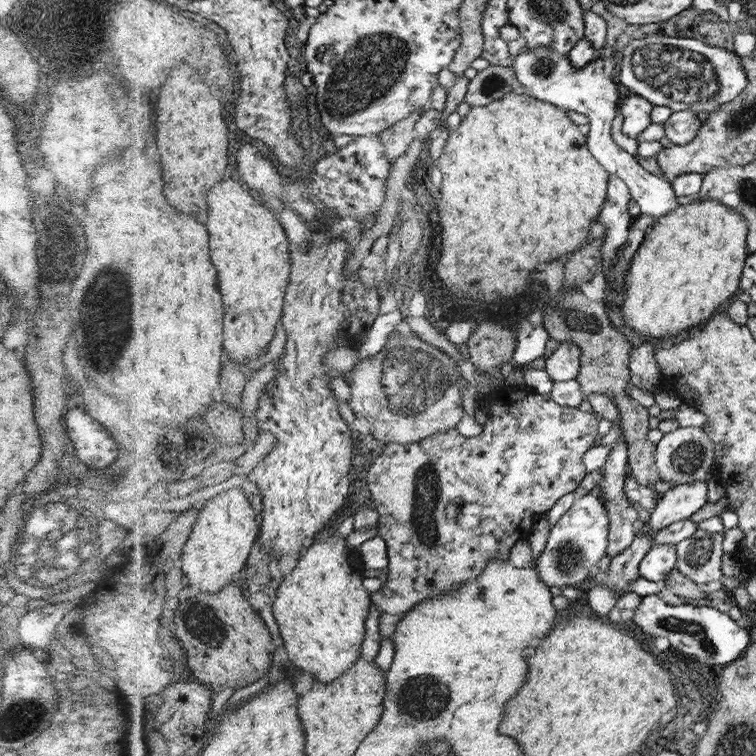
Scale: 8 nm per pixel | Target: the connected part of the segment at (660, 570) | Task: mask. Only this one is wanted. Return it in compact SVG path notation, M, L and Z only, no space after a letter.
M675 544L654 545L641 560L639 574L646 580L663 583L677 567L678 552Z

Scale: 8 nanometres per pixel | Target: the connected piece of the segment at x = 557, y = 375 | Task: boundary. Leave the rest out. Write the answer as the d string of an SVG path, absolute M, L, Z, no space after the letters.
M563 342L558 350L547 358L545 371L553 381L576 379L580 370L580 346L572 342Z

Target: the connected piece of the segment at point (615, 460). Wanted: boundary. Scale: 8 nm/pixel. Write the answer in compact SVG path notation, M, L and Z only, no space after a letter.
M620 414L614 419L613 426L622 430L620 440L610 446L610 454L605 466L601 470L602 478L597 483L596 489L593 494L598 494L602 500L603 505L607 509L607 514L610 517L610 546L607 547L607 556L612 558L617 557L620 553L626 550L630 543L636 538L635 523L638 520L638 512L628 503L628 495L624 491L624 480L630 474L631 467L628 464L628 443L624 437L624 427L622 427L622 417Z

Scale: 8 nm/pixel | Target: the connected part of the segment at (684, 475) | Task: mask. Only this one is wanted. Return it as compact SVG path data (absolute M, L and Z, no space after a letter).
M678 427L676 430L664 433L660 442L656 444L655 465L660 480L669 481L674 485L707 483L714 476L715 442L698 427Z

